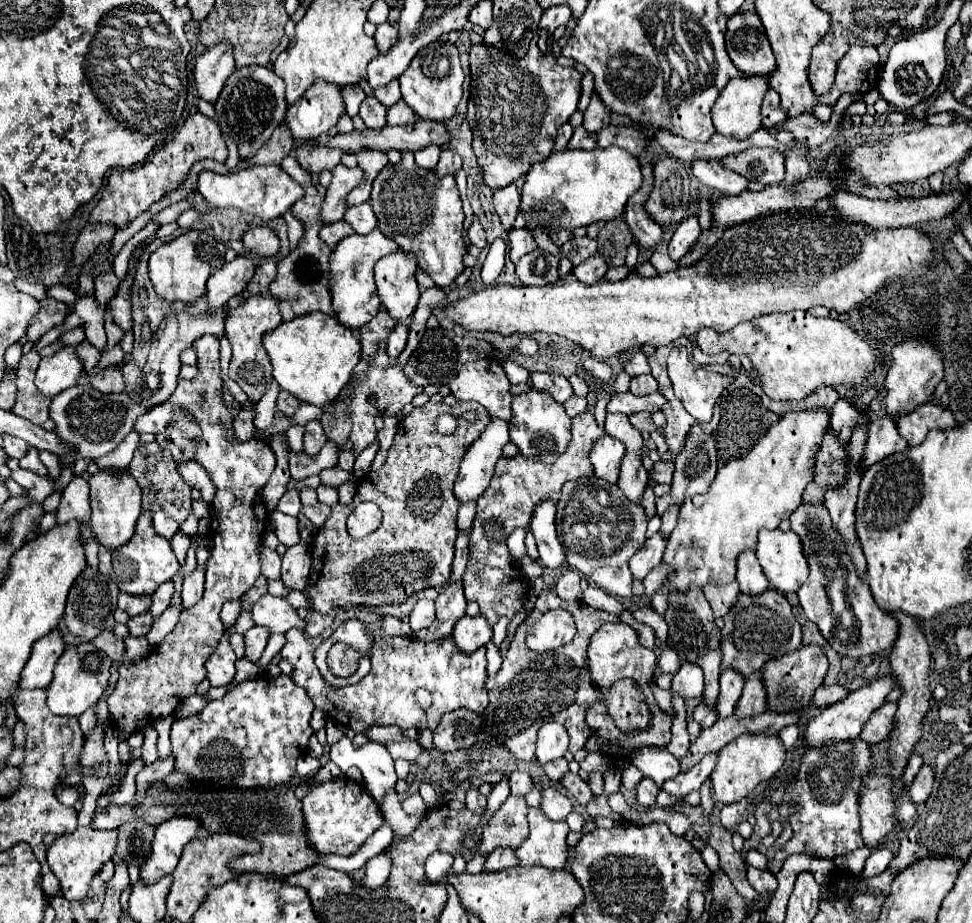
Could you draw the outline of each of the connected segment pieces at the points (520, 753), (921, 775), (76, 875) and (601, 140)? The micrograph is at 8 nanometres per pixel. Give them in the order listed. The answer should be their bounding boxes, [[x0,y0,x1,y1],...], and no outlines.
[[482,595,620,761],[908,763,934,805],[48,827,118,901],[598,125,646,157]]

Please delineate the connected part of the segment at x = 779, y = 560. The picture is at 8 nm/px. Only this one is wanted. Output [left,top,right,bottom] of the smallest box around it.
[756,531,808,593]

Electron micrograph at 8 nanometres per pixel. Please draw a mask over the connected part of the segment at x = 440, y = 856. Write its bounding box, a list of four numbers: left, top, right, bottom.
[425,851,454,893]

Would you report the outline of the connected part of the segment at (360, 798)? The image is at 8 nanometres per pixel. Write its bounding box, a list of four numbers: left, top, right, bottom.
[302,777,384,855]

